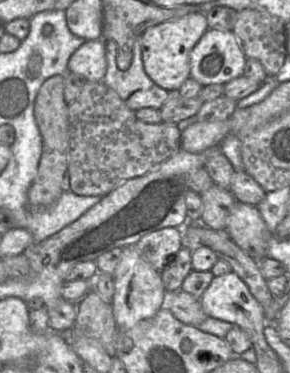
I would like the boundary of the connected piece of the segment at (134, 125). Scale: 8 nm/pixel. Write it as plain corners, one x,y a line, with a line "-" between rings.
85,81
79,96
69,104
70,189
81,196
106,196
121,183
143,176
173,156
181,148
181,131
177,124
161,122
149,124
137,118
118,94
101,82

